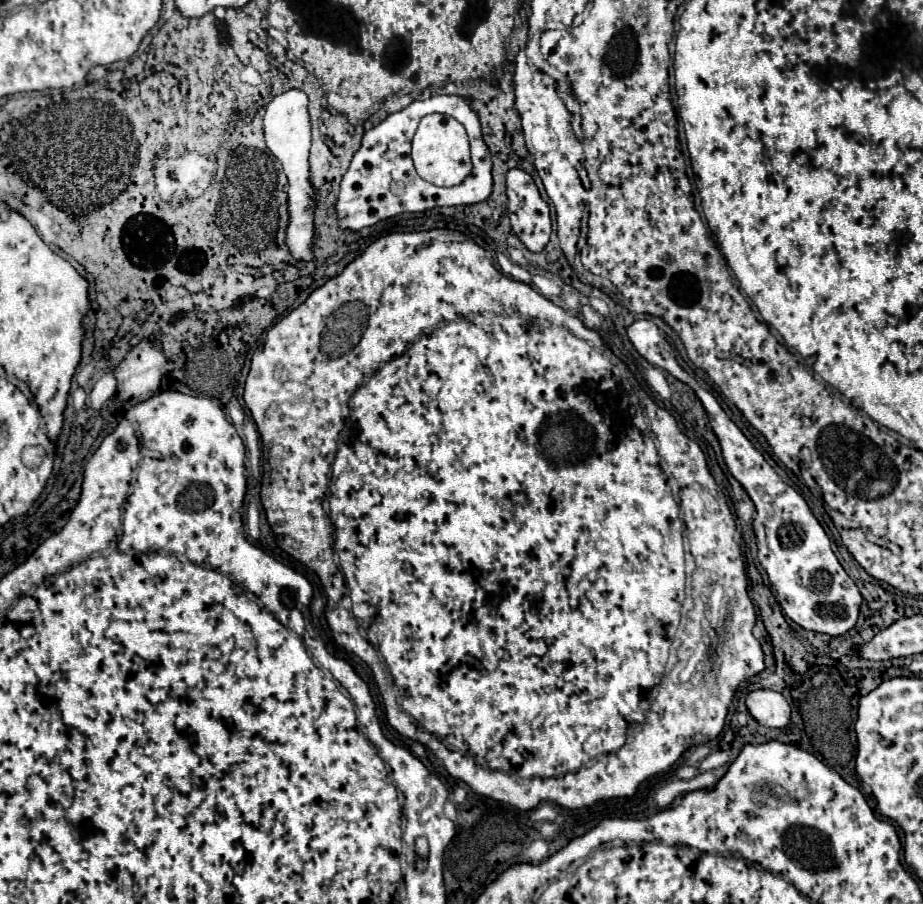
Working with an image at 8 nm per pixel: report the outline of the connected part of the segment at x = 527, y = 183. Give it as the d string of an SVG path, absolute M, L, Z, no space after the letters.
M511 168L507 174L507 196L509 196L507 212L511 218L513 232L525 244L527 250L541 252L547 246L549 236L551 236L551 210L549 210L549 204L541 198L541 194L535 186L535 180L525 170Z

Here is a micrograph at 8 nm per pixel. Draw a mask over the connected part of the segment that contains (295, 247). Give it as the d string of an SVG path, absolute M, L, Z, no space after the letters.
M289 90L277 98L273 98L263 116L265 124L265 142L282 164L288 179L288 202L291 222L287 226L287 244L295 258L311 260L311 242L313 242L313 216L311 208L315 206L315 190L309 182L309 151L311 147L311 124L307 112L307 96L301 90Z

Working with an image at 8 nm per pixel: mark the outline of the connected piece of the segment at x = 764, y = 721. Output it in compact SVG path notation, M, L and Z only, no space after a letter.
M753 690L747 694L749 714L767 728L783 728L789 724L791 708L787 700L775 690Z

